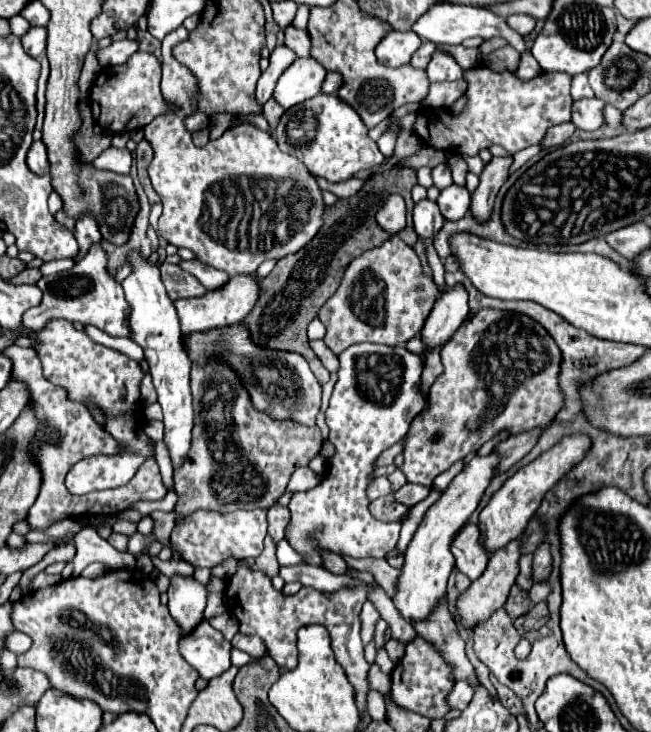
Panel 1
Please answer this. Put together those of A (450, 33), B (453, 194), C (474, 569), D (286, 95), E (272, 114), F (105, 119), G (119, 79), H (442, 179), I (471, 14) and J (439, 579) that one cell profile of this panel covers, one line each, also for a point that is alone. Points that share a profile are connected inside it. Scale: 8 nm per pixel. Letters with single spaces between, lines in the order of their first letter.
A I
B
C
D
E
F G
H
J

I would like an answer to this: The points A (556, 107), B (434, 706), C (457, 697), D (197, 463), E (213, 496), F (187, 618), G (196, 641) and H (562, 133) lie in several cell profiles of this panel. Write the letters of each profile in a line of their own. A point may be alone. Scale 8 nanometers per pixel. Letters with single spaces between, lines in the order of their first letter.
A
B
C
D E
F
G
H

